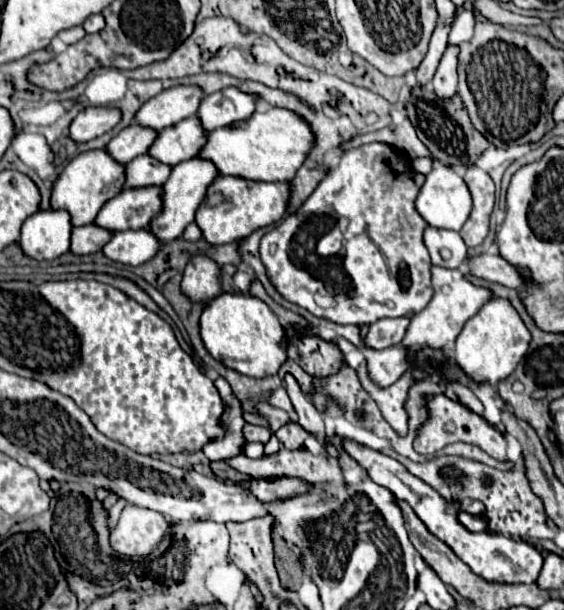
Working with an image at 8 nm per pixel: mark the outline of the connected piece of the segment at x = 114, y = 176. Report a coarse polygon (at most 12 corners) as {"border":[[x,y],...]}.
{"border":[[107,149],[79,153],[55,179],[51,207],[75,227],[125,185]]}

